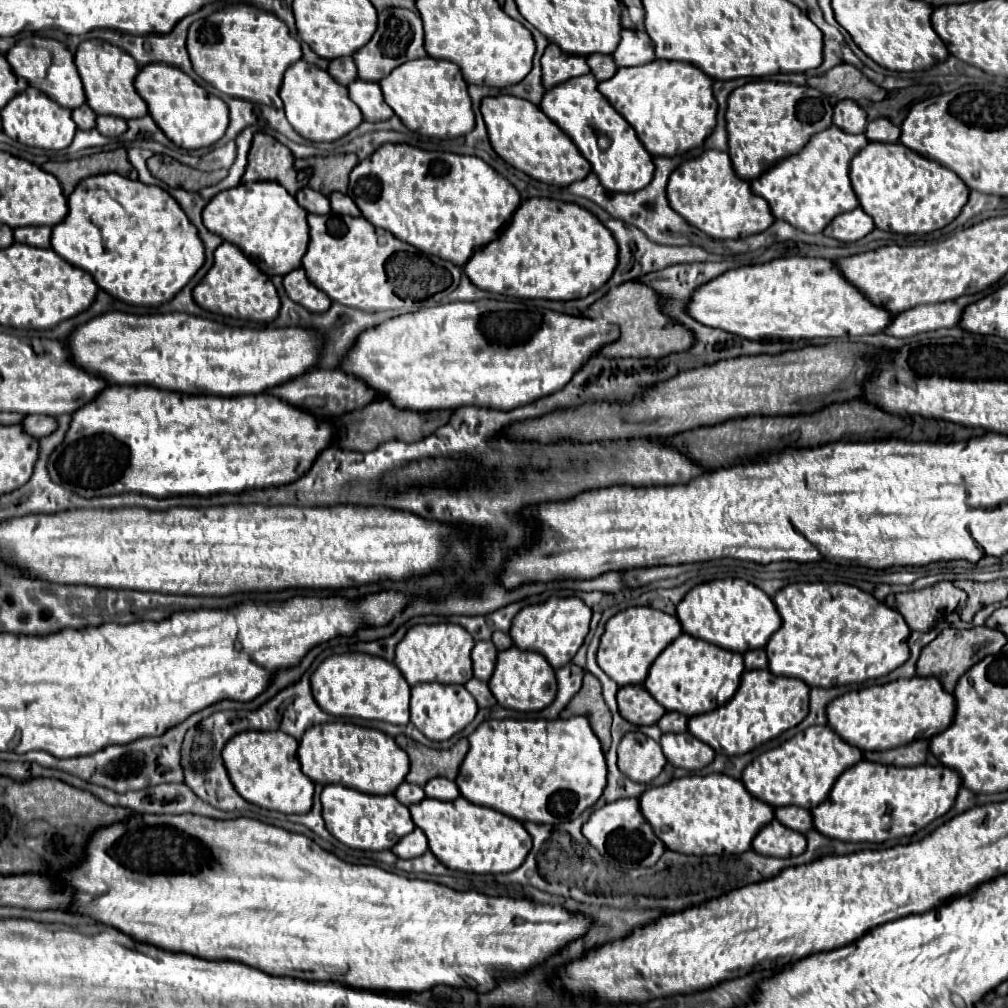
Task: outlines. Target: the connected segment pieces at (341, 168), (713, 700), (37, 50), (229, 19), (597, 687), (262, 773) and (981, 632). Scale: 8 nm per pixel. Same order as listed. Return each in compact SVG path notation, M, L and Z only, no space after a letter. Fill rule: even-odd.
M353 153L335 157L311 157L309 165L313 173L309 179L309 187L321 191L325 197L329 197L333 191L347 193L349 173L357 163L359 161Z
M681 633L651 665L645 689L667 709L687 717L701 715L725 705L739 687L743 675L743 655L721 649L707 641Z
M25 37L9 49L7 61L13 67L13 73L17 77L27 79L27 83L31 87L49 95L49 99L53 99L55 103L61 103L61 107L77 109L85 103L83 83L79 79L75 63L73 63L73 55L69 53L69 49L63 43L59 43L55 39L47 39L47 37Z
M233 5L189 27L187 51L195 73L217 91L251 103L283 109L279 87L283 73L301 59L301 45L289 35L287 25L269 11L251 5Z
M585 673L581 691L569 701L569 705L561 711L559 717L567 719L571 715L585 715L589 719L597 739L601 741L603 751L609 749L609 745L611 745L611 713L603 701L601 683L591 673Z
M283 731L237 733L223 747L223 763L237 793L257 807L279 813L307 813L313 805L313 783L299 767L297 739Z
M973 627L973 629L945 629L941 631L927 647L923 647L921 657L917 661L917 675L919 677L937 677L947 693L953 693L957 679L977 661L981 661L987 655L995 655L1003 645L1007 643L1005 635L997 629L987 629L987 627Z

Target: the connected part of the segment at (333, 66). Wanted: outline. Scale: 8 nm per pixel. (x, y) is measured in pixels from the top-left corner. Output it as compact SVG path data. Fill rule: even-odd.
M341 57L341 59L333 59L329 63L329 69L327 69L333 79L341 85L349 85L357 79L357 67L355 67L355 61L353 57Z

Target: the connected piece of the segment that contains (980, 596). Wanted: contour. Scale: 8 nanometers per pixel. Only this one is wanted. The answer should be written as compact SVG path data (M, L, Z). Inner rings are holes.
M957 581L957 587L961 587L967 593L967 605L961 611L961 619L971 623L973 615L989 603L997 603L1007 599L1005 583L1003 581L993 581L993 583L973 583L973 581Z

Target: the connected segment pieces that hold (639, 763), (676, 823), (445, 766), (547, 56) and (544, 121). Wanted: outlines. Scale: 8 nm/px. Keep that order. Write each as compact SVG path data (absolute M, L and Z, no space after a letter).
M639 731L623 735L617 747L617 755L619 771L637 783L653 781L667 763L661 745Z
M711 773L711 775L689 775L681 779L673 779L667 785L651 787L639 797L639 807L647 823L651 823L653 833L665 843L669 851L683 853L683 855L731 855L731 853L743 853L751 849L753 837L773 821L773 807L755 799L751 801L751 795L741 787L743 783L739 779L727 777L723 773Z
M403 737L401 747L411 759L411 769L405 777L405 781L423 787L433 777L445 777L445 779L453 781L457 777L457 771L459 771L463 757L467 755L469 743L463 737L451 749L439 751L439 749L429 749L421 743L415 743L413 739Z
M553 43L547 45L547 49L541 57L541 67L543 67L543 87L545 89L551 89L571 77L587 75L591 71L585 57L569 55Z
M511 95L485 97L481 101L481 115L495 153L529 177L547 185L567 187L591 173L591 163L537 105Z

